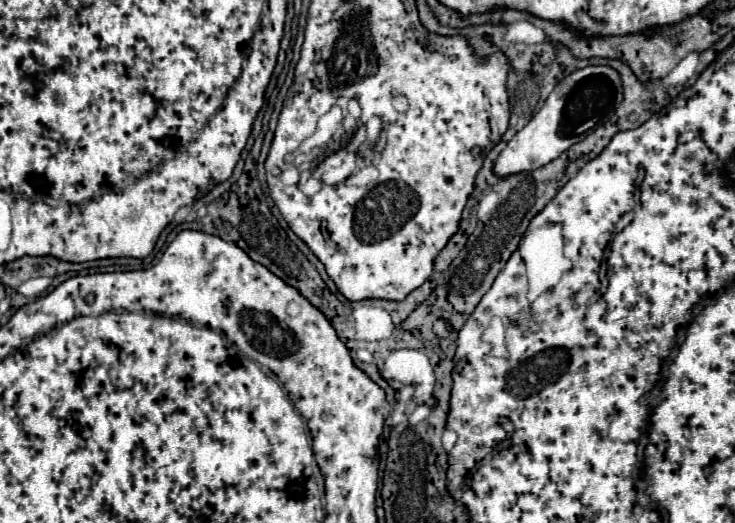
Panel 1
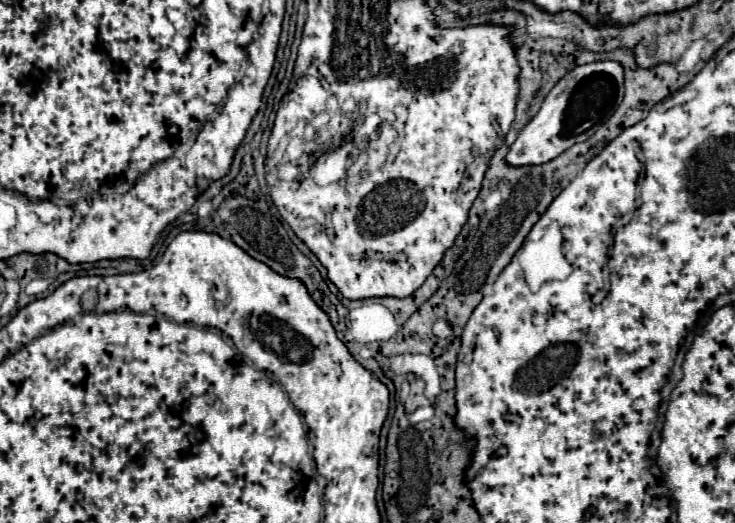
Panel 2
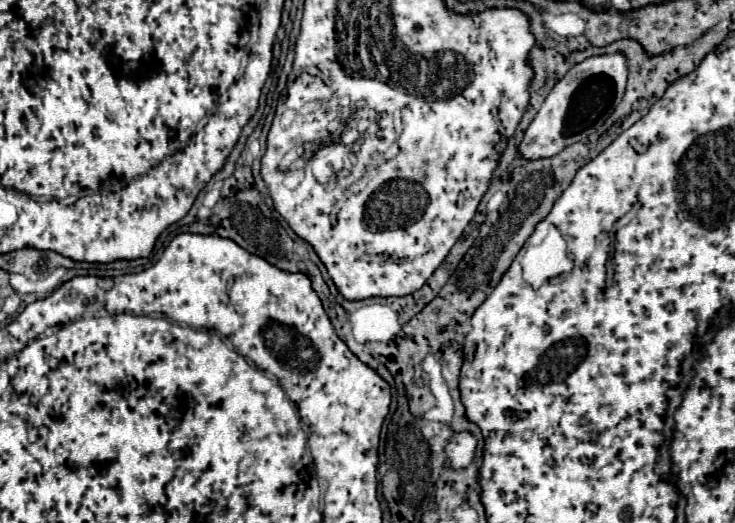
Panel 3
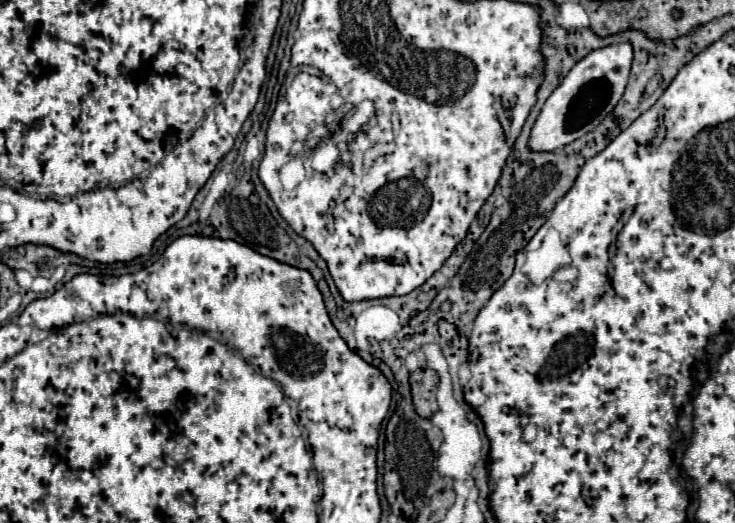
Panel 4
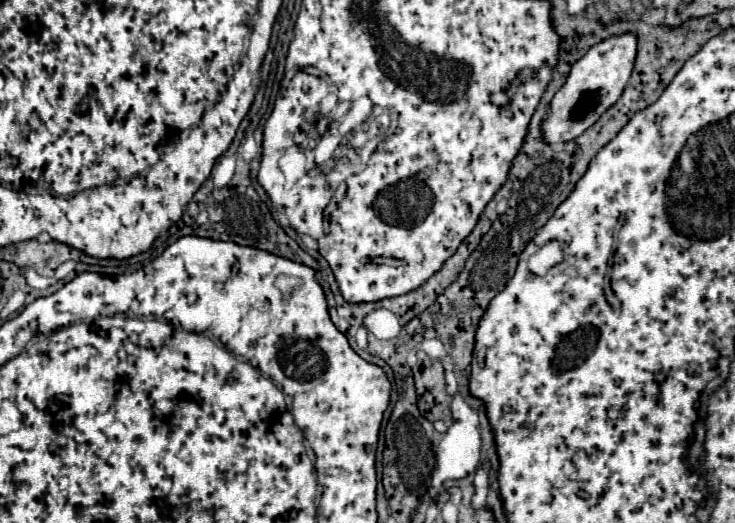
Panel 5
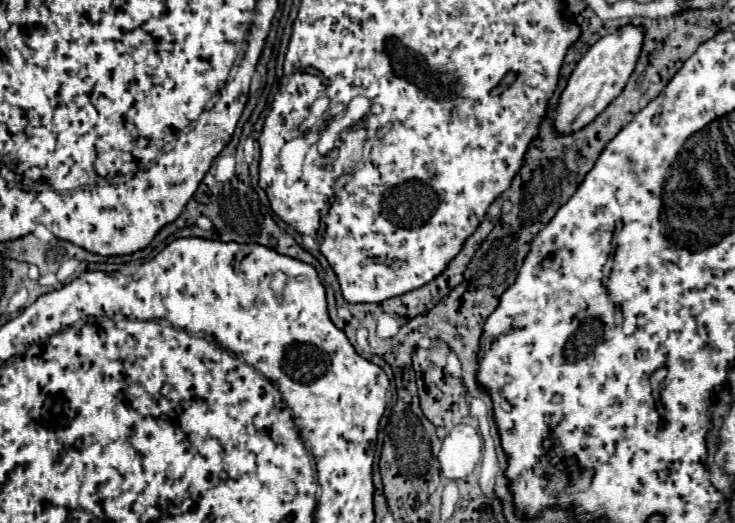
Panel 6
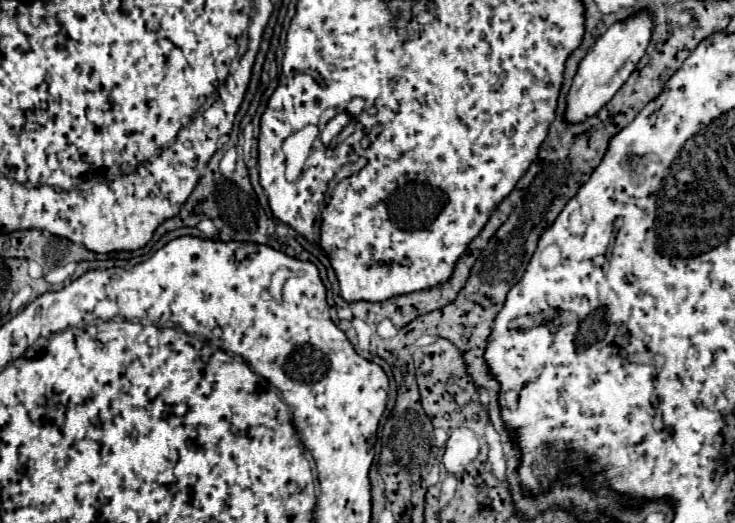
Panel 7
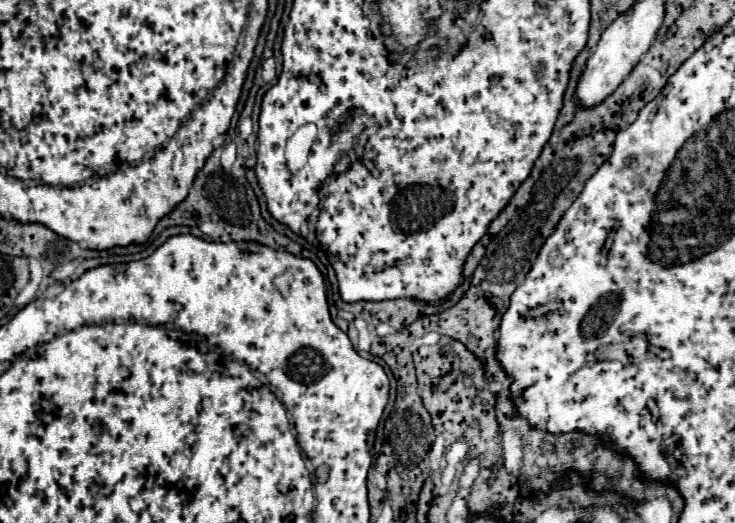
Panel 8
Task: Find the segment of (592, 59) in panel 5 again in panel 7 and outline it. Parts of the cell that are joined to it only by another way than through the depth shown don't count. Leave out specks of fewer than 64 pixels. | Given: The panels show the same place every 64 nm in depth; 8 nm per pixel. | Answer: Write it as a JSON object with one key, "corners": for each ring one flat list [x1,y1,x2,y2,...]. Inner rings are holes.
{"corners":[[640,10,638,14,614,22,592,46,592,50,586,54,586,58,580,62,580,68,574,76,572,88,568,92,568,108,566,108,566,120,568,122,580,122,588,116,594,116,612,96,620,90,620,86,628,80,628,76,634,72,638,60,644,56,650,38,654,30,654,18,648,10]]}

